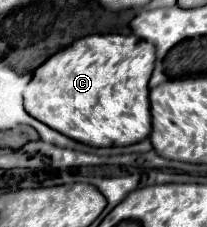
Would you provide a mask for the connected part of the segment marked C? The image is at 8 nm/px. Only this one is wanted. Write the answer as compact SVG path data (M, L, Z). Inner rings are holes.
M93 34L75 40L71 46L59 50L45 60L35 72L23 92L25 110L39 122L59 130L61 134L89 144L89 146L123 146L145 140L151 132L149 114L149 78L155 62L155 46L135 36Z

